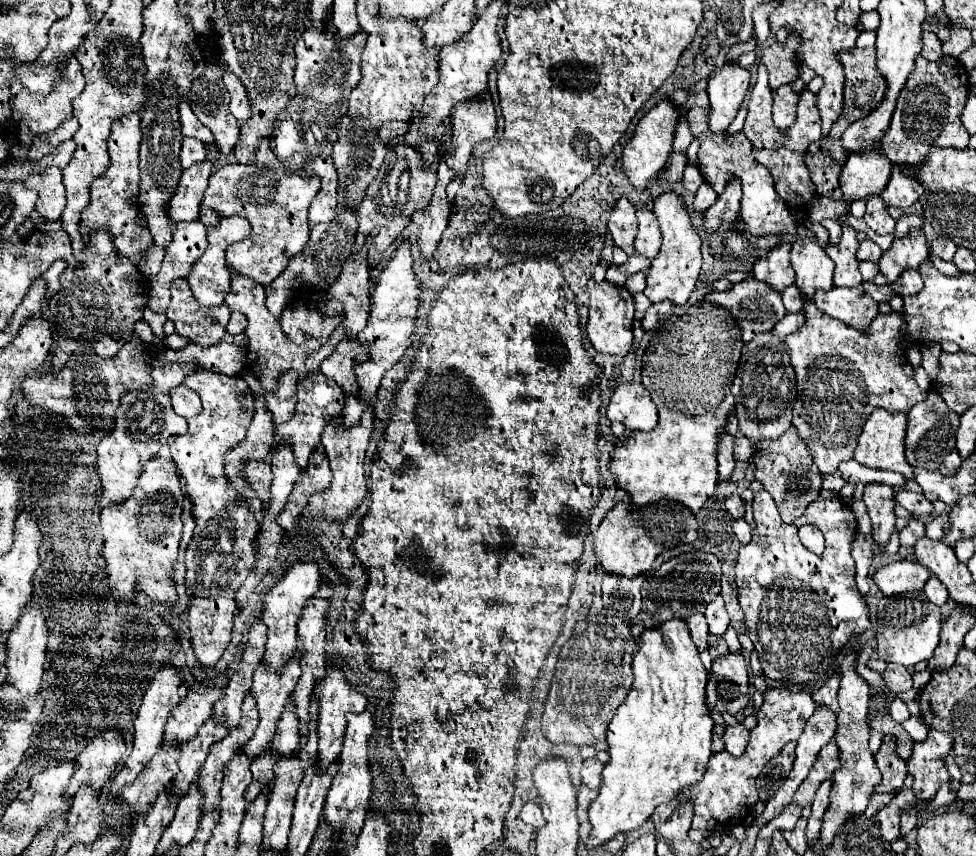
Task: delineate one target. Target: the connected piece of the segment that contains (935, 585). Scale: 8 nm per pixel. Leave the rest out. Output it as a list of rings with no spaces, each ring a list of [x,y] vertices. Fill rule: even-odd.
[[[931,576],[923,588],[923,592],[927,594],[927,598],[937,604],[937,606],[943,606],[947,600],[949,600],[949,594],[947,594],[947,588],[943,588],[941,580],[937,576]]]

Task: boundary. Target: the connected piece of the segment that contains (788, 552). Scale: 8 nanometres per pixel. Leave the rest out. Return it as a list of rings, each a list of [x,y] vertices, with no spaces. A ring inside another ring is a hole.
[[[761,490],[755,494],[755,500],[753,500],[753,518],[755,518],[753,538],[749,544],[741,546],[739,560],[735,566],[737,598],[745,612],[747,634],[759,654],[763,674],[767,678],[779,680],[779,682],[815,686],[817,682],[823,682],[831,676],[833,672],[831,666],[841,654],[841,648],[849,644],[851,636],[859,636],[871,626],[869,608],[863,594],[857,588],[855,562],[851,558],[851,542],[857,530],[855,514],[841,498],[831,498],[831,500],[819,498],[813,504],[809,504],[805,514],[797,520],[797,524],[785,524],[779,518],[779,512],[771,494]],[[803,524],[815,524],[825,536],[825,550],[821,556],[811,554],[799,542],[797,530]]]

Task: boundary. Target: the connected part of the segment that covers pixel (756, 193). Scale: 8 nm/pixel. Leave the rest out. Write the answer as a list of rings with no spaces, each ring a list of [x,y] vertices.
[[[699,92],[695,96],[695,102],[691,106],[691,112],[687,112],[687,120],[691,124],[693,136],[701,142],[699,148],[699,172],[703,174],[705,182],[717,192],[717,196],[723,192],[731,176],[737,176],[743,186],[743,198],[741,198],[741,222],[743,222],[743,232],[753,234],[753,236],[763,236],[763,234],[795,234],[797,224],[791,218],[791,212],[787,204],[779,198],[773,186],[773,178],[765,166],[761,166],[755,156],[753,156],[753,144],[743,132],[737,134],[715,134],[707,128],[707,116],[711,114],[711,106],[707,100],[705,92]]]

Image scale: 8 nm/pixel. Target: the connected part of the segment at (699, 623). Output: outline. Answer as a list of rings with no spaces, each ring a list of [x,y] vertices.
[[[693,614],[687,618],[687,626],[689,626],[689,634],[697,646],[699,652],[707,650],[709,648],[709,640],[707,640],[707,622],[705,622],[705,616],[703,614]]]

